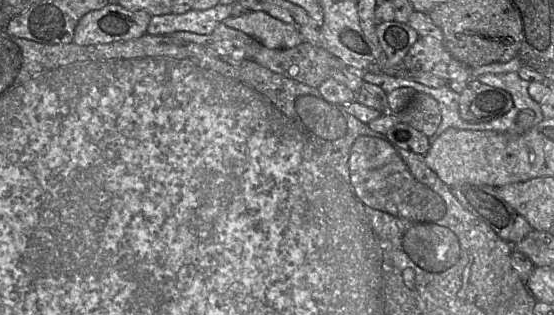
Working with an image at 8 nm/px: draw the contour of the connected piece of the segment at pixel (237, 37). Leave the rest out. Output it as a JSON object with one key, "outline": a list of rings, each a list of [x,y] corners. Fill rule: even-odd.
{"outline":[[[223,22],[215,28],[212,34],[231,42],[236,49],[244,52],[245,58],[248,60],[252,60],[275,73],[315,88],[318,88],[325,80],[332,77],[334,71],[337,71],[339,67],[348,67],[341,59],[326,49],[308,42],[291,48],[270,49],[242,31],[228,27]]]}

